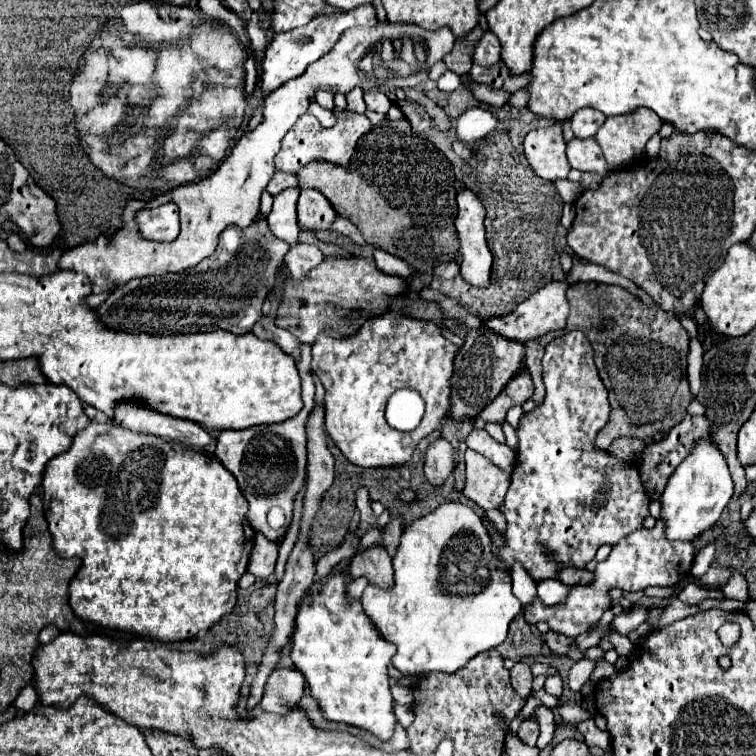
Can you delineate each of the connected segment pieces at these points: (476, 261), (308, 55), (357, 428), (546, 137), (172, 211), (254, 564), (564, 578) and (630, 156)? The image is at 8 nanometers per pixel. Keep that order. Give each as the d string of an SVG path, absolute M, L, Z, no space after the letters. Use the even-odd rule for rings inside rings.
M460 189L456 195L458 215L456 231L460 239L460 273L466 283L484 287L490 279L492 253L486 243L486 209L470 189Z
M364 5L364 7L356 7L352 11L336 11L336 13L318 15L316 19L312 19L312 23L298 27L296 31L274 35L274 39L266 47L264 61L262 61L262 87L260 87L262 93L270 95L274 89L282 87L286 81L300 77L310 63L314 63L316 59L320 59L324 53L328 53L334 47L334 43L338 41L342 31L346 31L348 27L374 25L374 23L376 23L374 7Z
M348 311L346 323L352 327L358 321L362 321L354 333L344 335L344 337L334 337L330 331L322 331L318 339L312 345L312 371L320 377L326 397L324 397L324 407L326 407L326 431L336 443L336 447L342 451L342 455L360 467L392 467L392 465L404 465L410 461L414 447L418 441L426 435L430 435L434 429L438 429L440 419L448 413L450 409L450 375L452 375L452 361L458 351L458 347L448 341L440 327L434 321L422 321L422 319L412 319L406 317L398 311L384 311L370 315L362 319L362 311ZM398 389L414 389L420 393L420 397L426 403L426 413L422 417L422 423L414 431L396 431L394 427L388 425L384 411L390 395Z
M560 123L530 131L524 139L524 153L536 175L546 181L564 179L570 171Z
M164 203L156 209L140 209L134 217L138 231L148 241L172 241L180 233L180 217L176 203Z
M256 533L248 561L248 571L260 579L266 579L274 571L276 559L278 559L278 545L274 541L264 539L262 533Z
M560 567L558 569L558 579L564 585L580 585L592 581L592 573L588 569L578 569L578 567Z
M638 107L626 115L610 115L596 133L596 141L610 169L622 169L642 155L646 141L662 127L660 117L648 109Z

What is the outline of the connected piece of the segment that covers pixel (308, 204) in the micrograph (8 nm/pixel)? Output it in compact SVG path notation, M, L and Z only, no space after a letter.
M302 189L298 197L298 225L306 231L326 231L338 213L330 201L316 189Z

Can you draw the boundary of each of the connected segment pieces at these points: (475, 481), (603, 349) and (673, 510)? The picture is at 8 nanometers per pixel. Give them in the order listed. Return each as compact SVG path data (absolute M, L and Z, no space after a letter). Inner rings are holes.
M472 449L466 451L466 479L470 479L470 485L464 487L466 497L484 507L484 511L502 507L510 487L508 475Z
M576 283L568 289L568 303L570 303L570 317L564 327L564 333L568 331L582 331L594 349L594 361L600 373L600 379L610 391L610 403L612 403L612 417L610 423L600 431L596 439L596 447L610 447L620 437L632 437L642 439L646 443L652 443L654 435L668 433L680 417L686 413L688 403L694 399L688 383L686 373L686 355L688 355L688 333L680 325L674 313L668 311L654 311L646 307L638 297L632 297L626 289L618 285L606 285L606 283ZM608 317L616 319L608 329L604 329L602 323L608 323Z
M698 439L688 457L674 469L662 493L662 519L666 521L666 535L674 541L690 541L704 529L712 527L734 493L734 483L726 457L712 439Z

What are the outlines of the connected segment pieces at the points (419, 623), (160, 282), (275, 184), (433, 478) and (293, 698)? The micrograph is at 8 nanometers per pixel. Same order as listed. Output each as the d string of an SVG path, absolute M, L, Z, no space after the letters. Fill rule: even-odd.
M444 503L404 527L392 567L392 587L380 589L376 585L368 585L364 589L362 603L378 631L398 645L392 663L402 675L458 671L474 655L498 647L508 635L510 621L522 611L520 601L512 593L512 575L498 567L486 529L468 505ZM456 535L472 535L472 539L480 543L480 551L484 551L488 567L492 567L488 587L484 587L480 595L468 595L468 599L464 599L464 595L440 595L440 555L444 555L444 547L448 547Z
M258 215L250 227L228 227L220 235L220 243L216 251L200 261L196 267L190 267L182 273L174 275L160 275L150 279L132 279L118 289L114 289L108 299L96 307L98 319L112 331L126 331L126 333L148 333L148 335L186 335L186 333L202 333L202 331L216 331L224 329L230 333L248 333L252 331L254 323L262 315L264 299L270 295L274 287L274 279L278 269L284 263L284 255L288 253L290 245L272 235L266 217Z
M276 171L276 173L274 173L274 177L272 177L272 179L270 179L270 183L268 183L268 191L270 191L272 195L276 195L276 193L280 193L282 189L292 187L292 185L296 185L296 183L298 183L298 177L296 177L296 175Z
M438 437L426 449L424 475L432 485L442 485L442 481L452 471L454 471L454 449L444 437Z
M276 667L268 677L260 707L272 713L286 713L304 693L306 679L298 669Z

